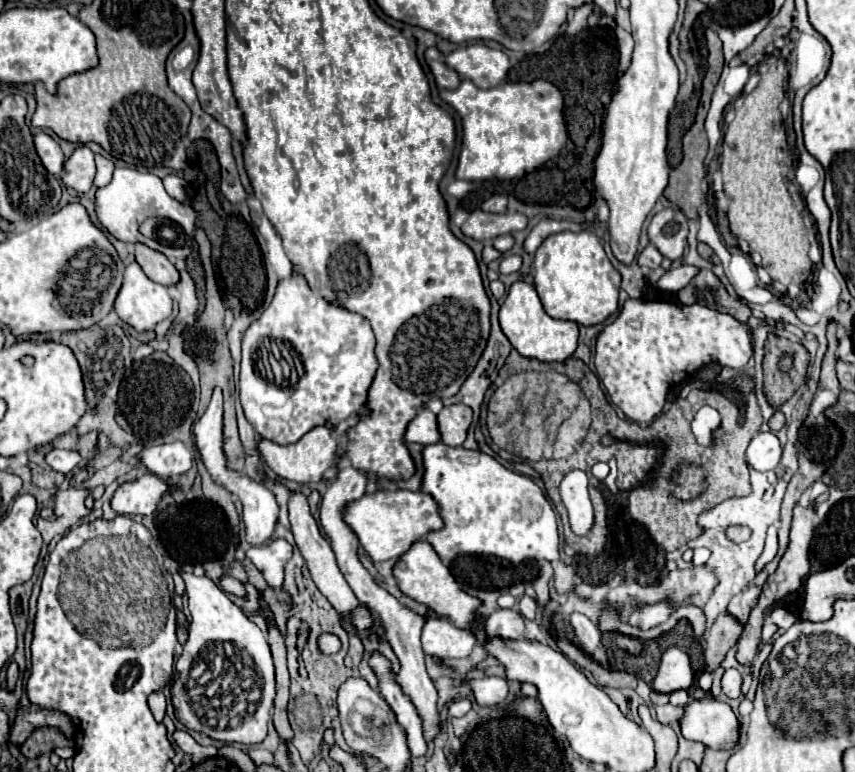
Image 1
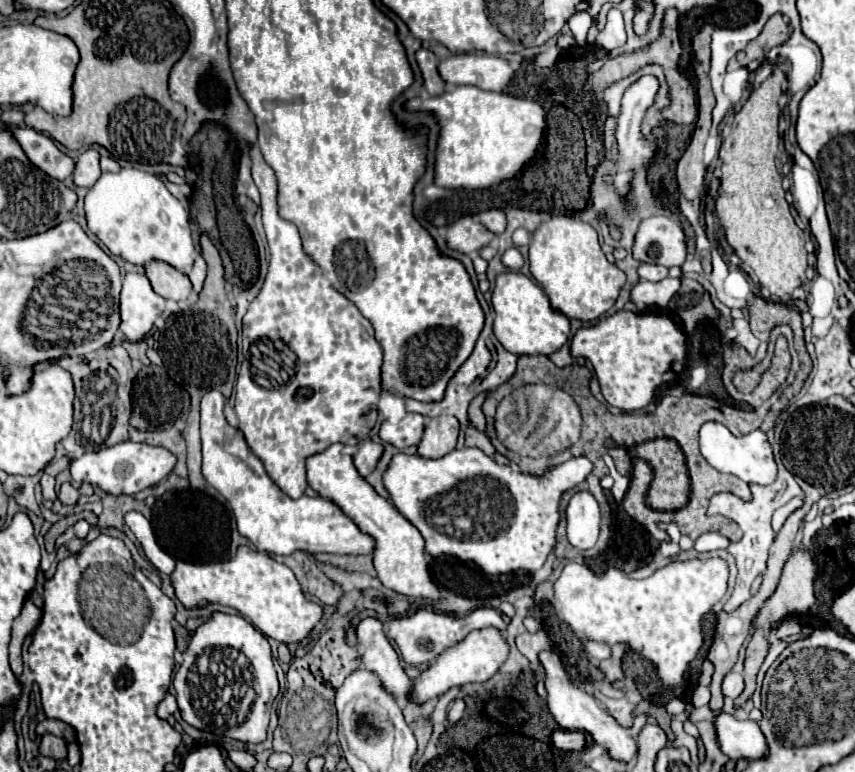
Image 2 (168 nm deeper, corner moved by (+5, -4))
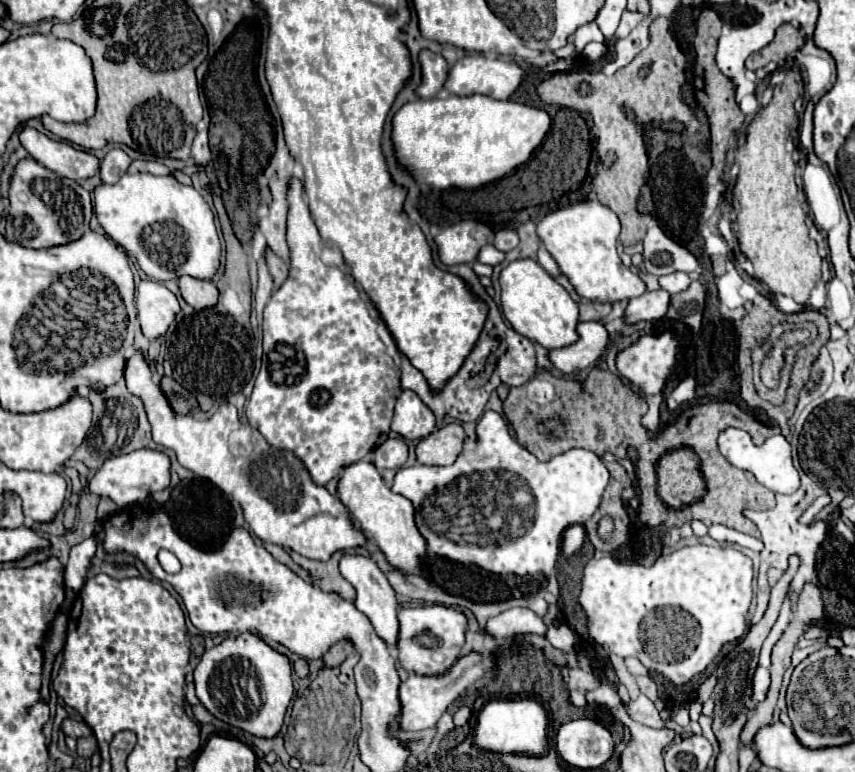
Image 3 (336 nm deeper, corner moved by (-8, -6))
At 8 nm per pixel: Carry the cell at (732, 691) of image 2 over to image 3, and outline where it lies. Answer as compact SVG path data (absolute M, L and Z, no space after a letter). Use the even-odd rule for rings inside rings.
M757 666L755 674L753 674L753 692L751 692L751 700L753 702L761 702L767 694L769 688L769 666Z

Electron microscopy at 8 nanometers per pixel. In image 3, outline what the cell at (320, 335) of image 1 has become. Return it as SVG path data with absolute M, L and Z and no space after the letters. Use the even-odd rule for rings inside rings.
M295 176L289 180L287 202L289 276L271 296L263 312L263 366L247 402L247 420L261 432L271 448L293 452L307 468L313 484L325 486L337 478L345 464L367 458L387 440L393 406L401 390L401 372L387 354L377 334L379 324L371 318L357 288L347 282L339 268L327 266L321 260L321 236L309 216L301 180Z

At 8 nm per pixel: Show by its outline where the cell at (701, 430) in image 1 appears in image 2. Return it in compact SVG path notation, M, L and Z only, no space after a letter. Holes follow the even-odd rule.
M706 422L700 428L700 452L718 472L734 474L748 484L772 484L776 480L776 462L772 456L772 446L762 430L754 430L746 436L734 436L720 422Z

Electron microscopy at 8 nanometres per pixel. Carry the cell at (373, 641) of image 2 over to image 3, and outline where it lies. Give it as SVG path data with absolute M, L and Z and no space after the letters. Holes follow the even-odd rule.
M343 554L341 564L339 564L341 576L357 590L357 598L355 598L355 606L359 612L363 612L369 622L373 624L377 636L389 646L389 648L397 648L397 640L399 640L399 622L397 622L397 600L395 600L395 592L391 588L391 584L387 582L385 574L379 570L377 562L357 556L357 554Z

